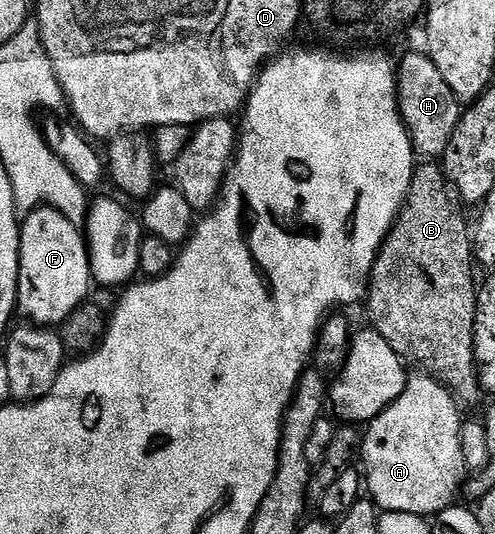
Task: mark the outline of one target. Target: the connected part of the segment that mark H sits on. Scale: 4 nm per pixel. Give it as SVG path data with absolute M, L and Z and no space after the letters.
M428 53L409 54L396 67L397 72L397 107L401 110L401 119L409 129L409 139L413 142L413 149L422 159L437 160L449 149L455 128L459 124L463 113L462 103L458 102L455 92L447 88L447 80L439 73L439 68L429 59Z

